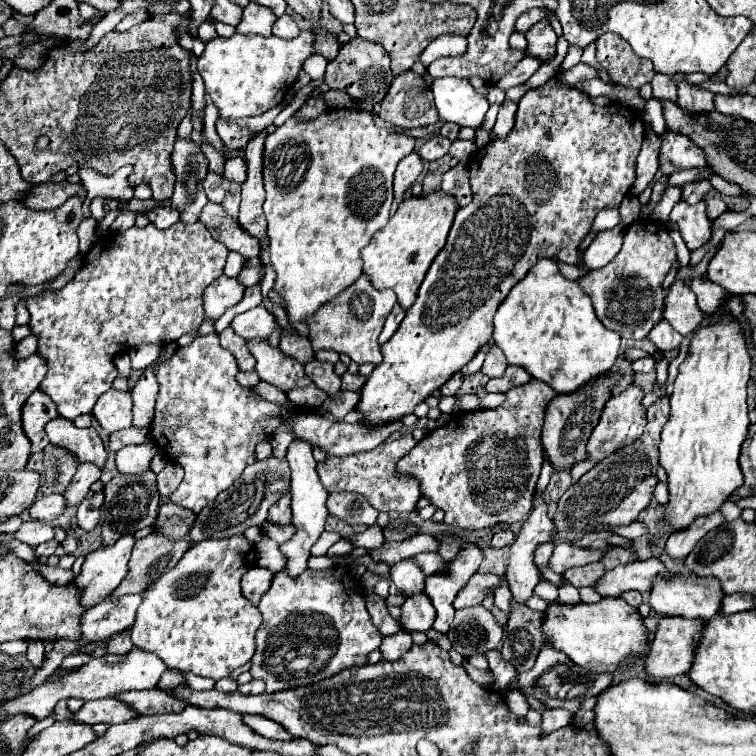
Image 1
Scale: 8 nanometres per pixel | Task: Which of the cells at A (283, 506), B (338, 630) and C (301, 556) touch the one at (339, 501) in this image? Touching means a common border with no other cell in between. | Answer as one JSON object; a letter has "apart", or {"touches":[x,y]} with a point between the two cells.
{"A":"apart","B":"apart","C":{"touches":[326,504]}}

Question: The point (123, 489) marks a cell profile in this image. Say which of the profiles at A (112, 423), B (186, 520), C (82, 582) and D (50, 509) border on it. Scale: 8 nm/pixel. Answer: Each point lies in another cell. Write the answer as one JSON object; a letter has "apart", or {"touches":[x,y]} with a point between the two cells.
{"A":"apart","B":{"touches":[155,512]},"C":{"touches":[117,539]},"D":"apart"}

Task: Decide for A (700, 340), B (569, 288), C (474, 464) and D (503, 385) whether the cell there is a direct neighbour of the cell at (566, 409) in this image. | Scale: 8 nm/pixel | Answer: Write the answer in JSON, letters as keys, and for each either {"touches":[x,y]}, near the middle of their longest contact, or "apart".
{"A":"apart","B":{"touches":[583,383]},"C":{"touches":[543,423]},"D":"apart"}

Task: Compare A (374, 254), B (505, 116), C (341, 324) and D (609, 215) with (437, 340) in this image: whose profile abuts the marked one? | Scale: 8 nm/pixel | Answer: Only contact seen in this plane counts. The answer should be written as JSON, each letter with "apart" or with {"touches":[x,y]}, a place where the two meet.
{"A":{"touches":[434,259]},"B":{"touches":[512,126]},"C":{"touches":[381,354]},"D":{"touches":[600,211]}}

